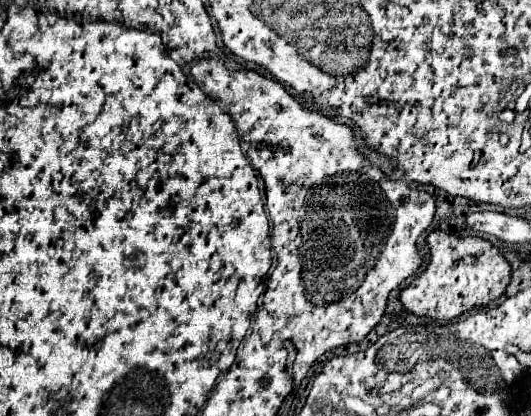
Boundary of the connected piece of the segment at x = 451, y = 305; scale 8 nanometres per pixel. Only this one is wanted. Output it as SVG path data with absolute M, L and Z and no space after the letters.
M432 231L428 235L428 245L432 255L430 265L400 295L410 313L418 317L426 315L436 321L450 321L472 307L488 305L506 291L512 269L506 257L490 241L482 237L454 237L444 231Z

